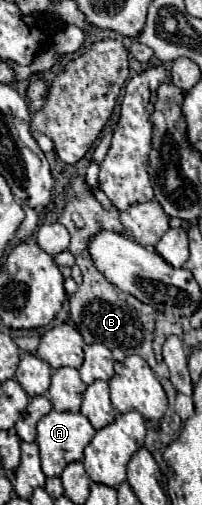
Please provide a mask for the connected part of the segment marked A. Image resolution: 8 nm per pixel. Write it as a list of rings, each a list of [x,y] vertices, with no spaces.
[[[51,410],[37,424],[37,446],[41,448],[41,468],[45,476],[61,476],[67,464],[83,460],[83,448],[91,442],[95,428],[83,414]]]

